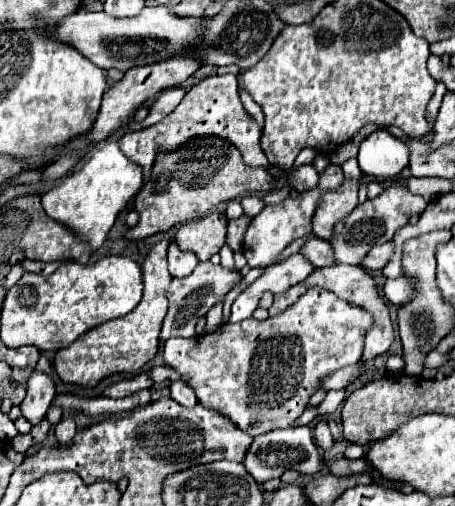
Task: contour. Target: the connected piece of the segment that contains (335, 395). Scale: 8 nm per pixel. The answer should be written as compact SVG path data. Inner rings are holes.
M330 390L324 402L318 406L318 414L332 414L344 398L346 398L346 390Z

